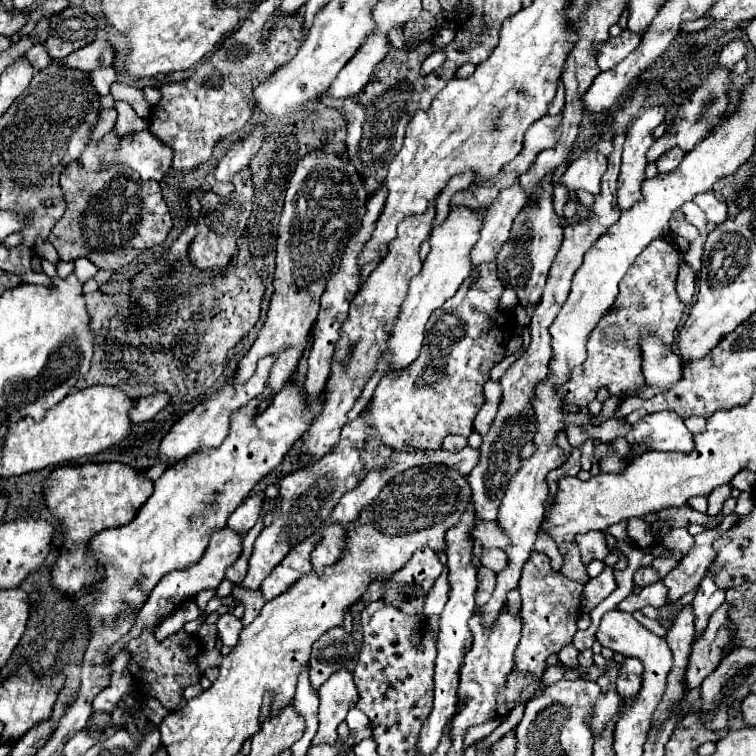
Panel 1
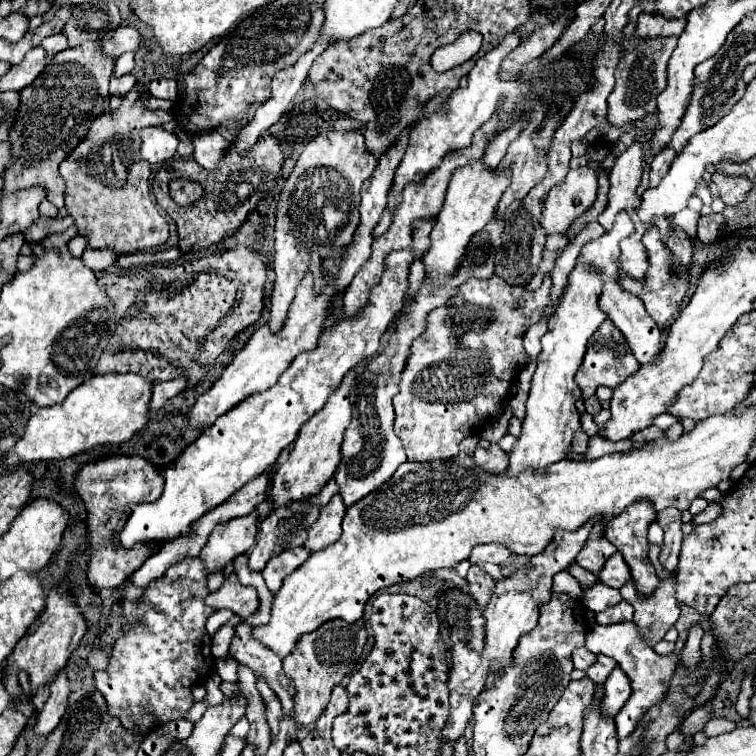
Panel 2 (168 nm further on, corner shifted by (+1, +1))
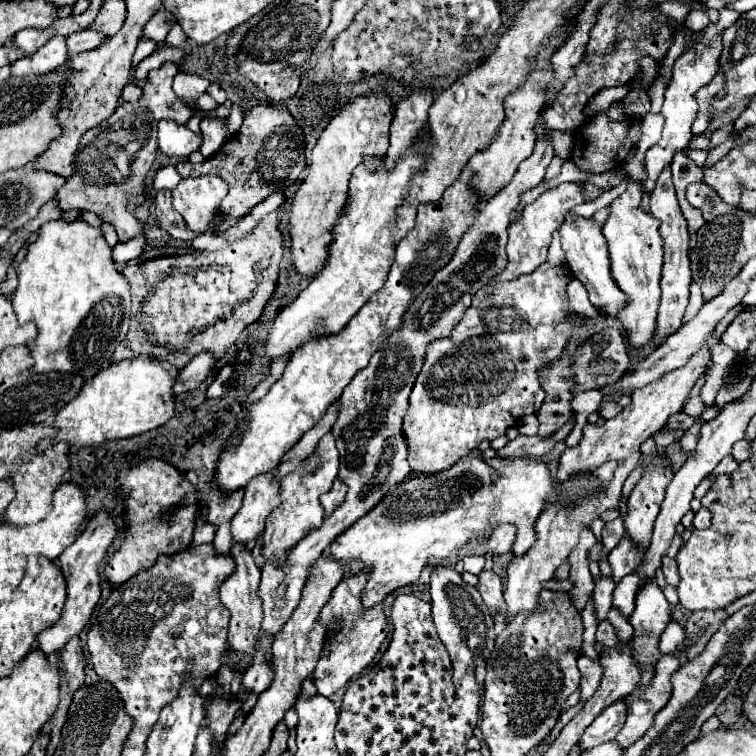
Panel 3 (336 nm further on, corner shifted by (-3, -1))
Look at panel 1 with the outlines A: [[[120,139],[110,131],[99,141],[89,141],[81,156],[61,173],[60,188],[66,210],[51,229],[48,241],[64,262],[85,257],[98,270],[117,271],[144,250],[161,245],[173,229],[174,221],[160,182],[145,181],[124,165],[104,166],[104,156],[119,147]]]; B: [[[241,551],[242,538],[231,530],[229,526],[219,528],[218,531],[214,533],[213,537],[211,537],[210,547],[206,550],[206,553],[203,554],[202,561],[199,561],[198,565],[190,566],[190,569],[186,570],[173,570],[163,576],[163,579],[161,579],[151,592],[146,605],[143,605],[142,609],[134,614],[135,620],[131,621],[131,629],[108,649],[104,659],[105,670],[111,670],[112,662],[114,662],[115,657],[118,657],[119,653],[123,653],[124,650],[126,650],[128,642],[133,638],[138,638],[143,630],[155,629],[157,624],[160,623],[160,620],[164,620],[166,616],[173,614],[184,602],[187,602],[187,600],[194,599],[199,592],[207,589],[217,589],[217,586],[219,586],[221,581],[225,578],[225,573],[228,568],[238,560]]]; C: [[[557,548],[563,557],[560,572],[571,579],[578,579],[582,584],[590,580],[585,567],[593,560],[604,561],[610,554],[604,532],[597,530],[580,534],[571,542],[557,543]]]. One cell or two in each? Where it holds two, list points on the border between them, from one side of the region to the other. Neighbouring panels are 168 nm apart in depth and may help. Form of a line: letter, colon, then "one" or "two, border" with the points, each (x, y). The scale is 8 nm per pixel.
A: one
B: one
C: two, border (574, 540), (579, 551), (580, 561), (585, 566)

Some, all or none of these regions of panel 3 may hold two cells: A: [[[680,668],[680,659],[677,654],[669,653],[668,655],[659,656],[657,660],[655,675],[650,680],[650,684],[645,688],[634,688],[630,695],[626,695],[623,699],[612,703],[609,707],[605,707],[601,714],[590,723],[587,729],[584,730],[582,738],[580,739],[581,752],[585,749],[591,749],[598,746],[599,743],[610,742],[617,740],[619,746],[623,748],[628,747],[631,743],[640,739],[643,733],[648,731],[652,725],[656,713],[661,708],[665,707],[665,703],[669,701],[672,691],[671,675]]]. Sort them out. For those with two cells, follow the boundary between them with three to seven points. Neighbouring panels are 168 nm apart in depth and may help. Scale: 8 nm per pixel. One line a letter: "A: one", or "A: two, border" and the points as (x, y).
A: two, border (624, 698), (626, 718), (615, 735), (615, 739)

